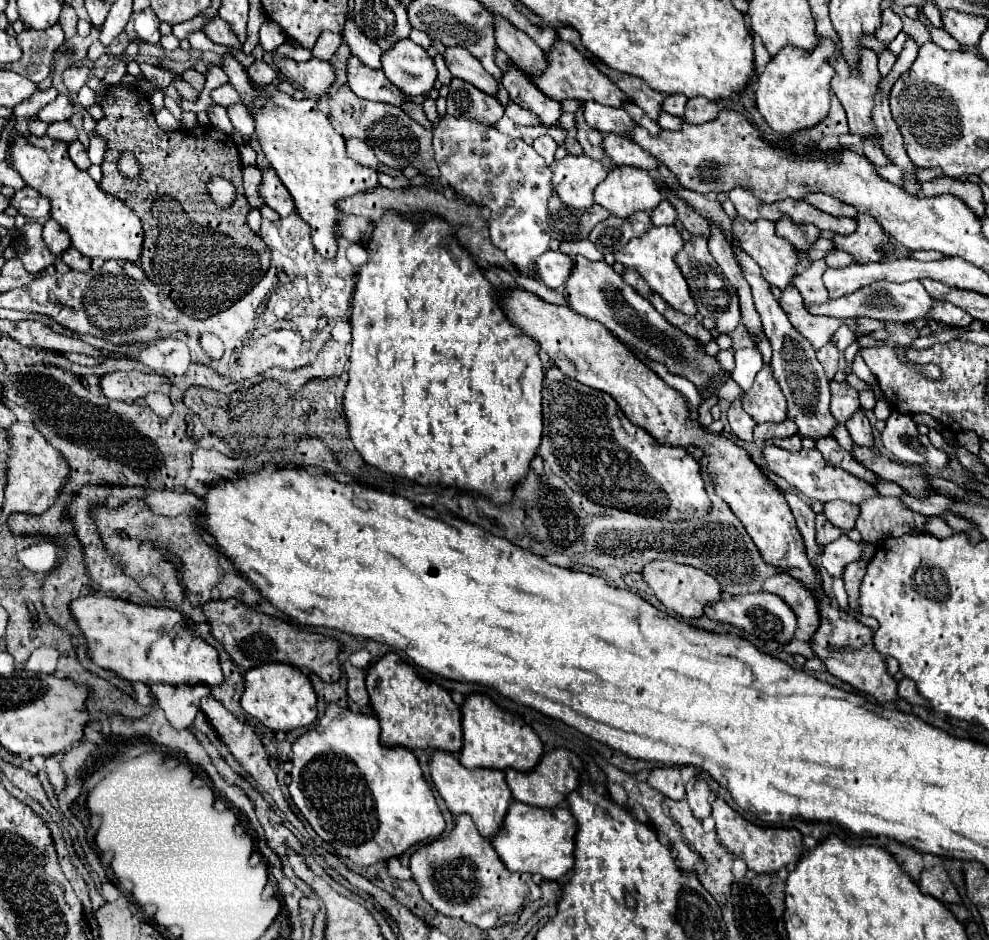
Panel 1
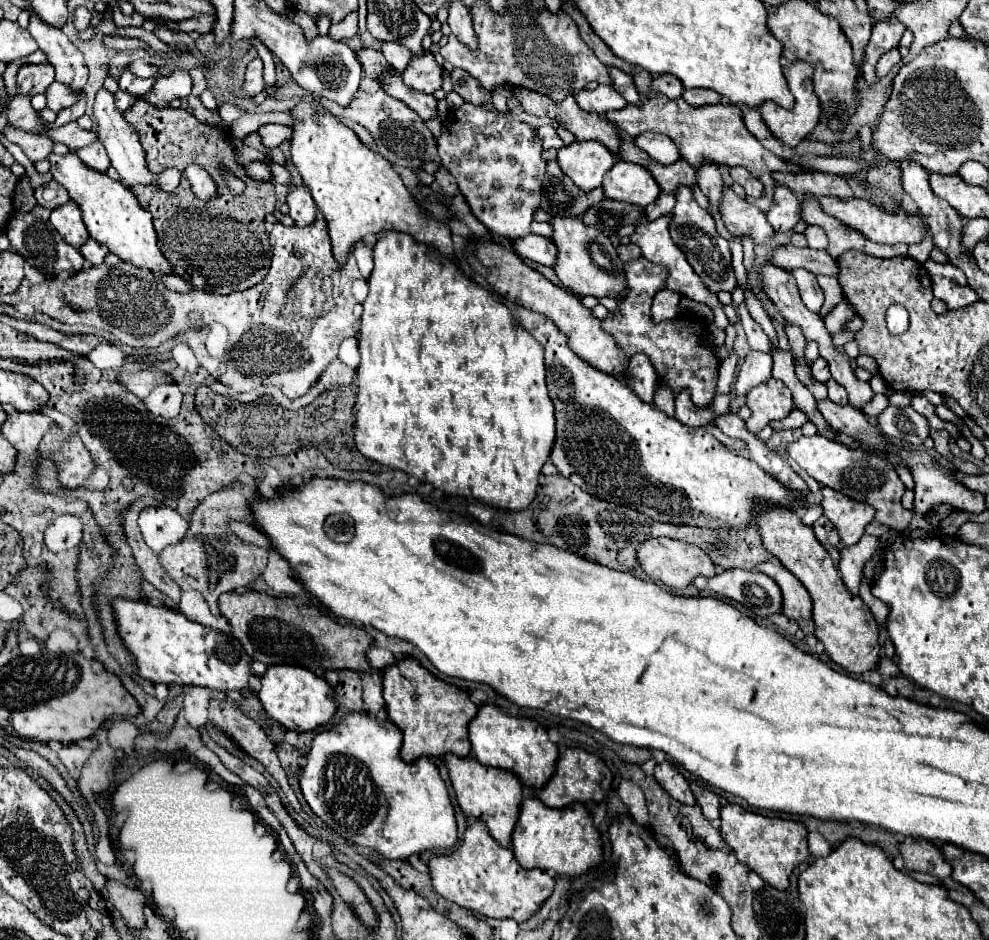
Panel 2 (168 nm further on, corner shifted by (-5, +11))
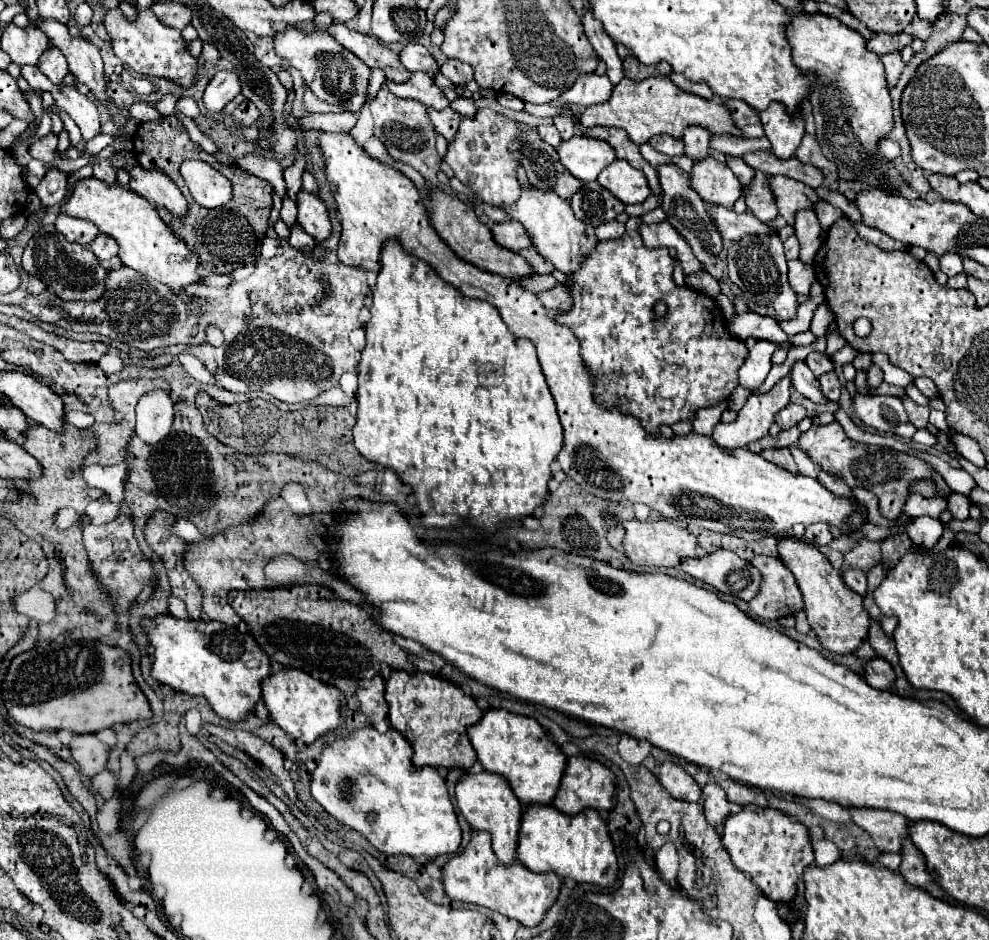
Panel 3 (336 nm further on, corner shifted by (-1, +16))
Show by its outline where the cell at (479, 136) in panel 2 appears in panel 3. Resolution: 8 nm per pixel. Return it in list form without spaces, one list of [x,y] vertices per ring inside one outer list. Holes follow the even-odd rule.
[[[490,108],[478,110],[474,118],[464,118],[456,140],[448,144],[446,162],[454,170],[454,176],[468,184],[478,198],[482,198],[490,206],[512,204],[520,196],[520,182],[516,178],[516,168],[520,166],[520,158],[508,150],[508,144],[518,136],[516,122],[508,116],[492,112]]]

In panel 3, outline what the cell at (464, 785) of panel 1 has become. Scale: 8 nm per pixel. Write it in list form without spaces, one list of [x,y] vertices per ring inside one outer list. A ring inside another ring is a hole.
[[[480,772],[480,774],[466,774],[456,784],[456,802],[462,812],[462,816],[470,822],[474,830],[484,830],[492,836],[492,848],[496,858],[502,864],[512,864],[516,860],[516,848],[518,848],[518,830],[522,820],[522,804],[516,800],[512,788],[508,788],[508,782],[502,776]]]

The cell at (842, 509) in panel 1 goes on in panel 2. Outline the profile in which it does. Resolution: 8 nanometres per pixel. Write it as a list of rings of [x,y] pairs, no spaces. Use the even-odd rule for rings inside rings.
[[[828,487],[822,489],[822,507],[824,507],[824,515],[840,531],[844,545],[854,545],[862,537],[864,527],[874,519],[876,513],[872,507],[860,501],[852,501],[840,491]]]

